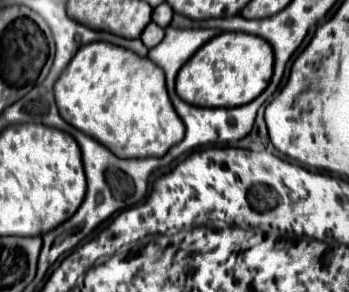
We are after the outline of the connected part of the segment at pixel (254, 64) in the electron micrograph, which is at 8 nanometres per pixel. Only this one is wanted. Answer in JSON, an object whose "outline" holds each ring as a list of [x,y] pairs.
{"outline":[[[219,33],[205,43],[179,71],[177,95],[197,107],[239,107],[261,95],[273,75],[271,45],[249,33]]]}

